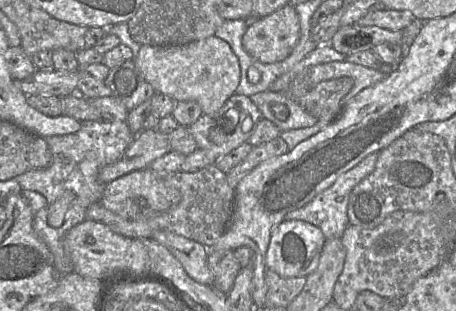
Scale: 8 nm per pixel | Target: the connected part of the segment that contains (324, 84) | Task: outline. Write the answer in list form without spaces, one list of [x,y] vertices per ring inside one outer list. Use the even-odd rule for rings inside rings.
[[[350,77],[322,81],[298,98],[298,105],[318,121],[333,121],[343,109],[342,100],[353,87]]]

